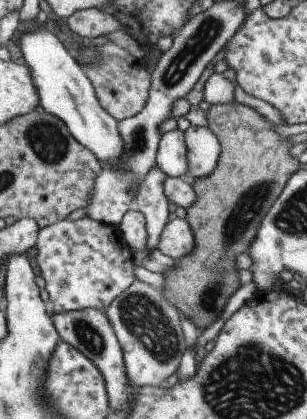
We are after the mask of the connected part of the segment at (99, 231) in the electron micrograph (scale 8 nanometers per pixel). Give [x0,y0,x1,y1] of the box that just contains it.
[38,218,137,315]

